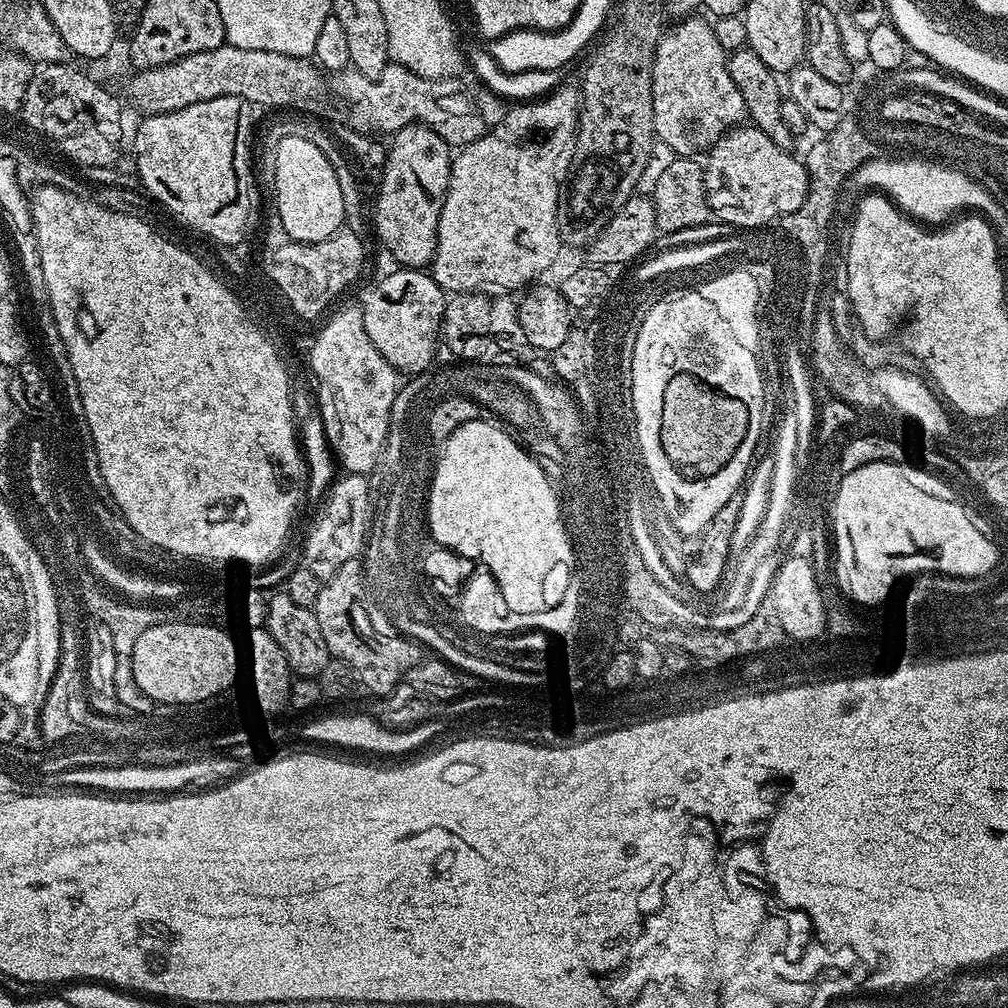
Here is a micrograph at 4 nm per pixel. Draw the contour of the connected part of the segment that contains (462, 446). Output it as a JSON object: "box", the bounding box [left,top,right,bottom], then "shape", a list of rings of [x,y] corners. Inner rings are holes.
{"box":[432,418,566,618],"shape":[[[477,418],[468,421],[449,434],[445,442],[444,464],[440,464],[436,475],[436,488],[432,488],[432,528],[436,528],[436,536],[439,540],[444,540],[444,545],[452,544],[450,548],[462,549],[465,561],[471,562],[473,558],[480,556],[480,552],[484,552],[484,560],[488,560],[488,564],[492,564],[492,572],[496,572],[496,576],[500,576],[500,583],[505,583],[506,591],[511,594],[513,607],[517,608],[521,618],[532,618],[540,613],[548,614],[557,605],[558,590],[563,589],[564,563],[566,563],[566,558],[562,553],[564,539],[560,537],[556,528],[557,511],[560,508],[559,502],[556,500],[555,490],[550,486],[548,476],[541,465],[536,460],[535,462],[532,461],[526,454],[528,452],[515,440],[516,445],[498,425],[491,424],[491,422],[496,422],[491,419],[488,420]]]}

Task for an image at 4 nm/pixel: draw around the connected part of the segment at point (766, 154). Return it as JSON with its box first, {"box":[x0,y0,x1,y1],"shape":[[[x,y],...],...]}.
{"box":[702,126,808,230],"shape":[[[737,126],[724,133],[706,153],[706,159],[703,161],[702,167],[704,169],[704,185],[708,191],[708,206],[711,215],[715,217],[717,221],[723,222],[725,220],[728,224],[733,224],[736,228],[742,228],[741,230],[760,230],[765,226],[771,225],[773,220],[778,219],[782,215],[790,215],[794,210],[798,210],[802,206],[803,200],[807,198],[808,194],[808,174],[805,168],[805,161],[798,155],[791,156],[793,153],[786,148],[779,148],[774,146],[774,142],[770,142],[770,138],[766,138],[766,134],[762,134],[762,130],[751,126]]]}

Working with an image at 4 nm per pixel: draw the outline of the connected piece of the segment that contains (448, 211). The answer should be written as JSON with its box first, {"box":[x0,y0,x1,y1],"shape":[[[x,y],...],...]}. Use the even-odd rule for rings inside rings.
{"box":[430,86,582,294],"shape":[[[565,86],[557,87],[555,90],[547,93],[543,98],[536,98],[533,99],[531,102],[520,102],[517,103],[515,106],[516,108],[512,108],[509,110],[508,113],[505,114],[504,117],[501,118],[500,121],[497,122],[496,125],[489,127],[487,131],[485,131],[484,135],[479,136],[473,144],[466,144],[463,145],[455,153],[453,162],[452,162],[452,169],[450,170],[450,182],[448,183],[448,189],[446,190],[446,194],[444,195],[444,205],[442,206],[442,214],[438,218],[438,234],[436,235],[436,253],[434,254],[434,258],[432,259],[432,263],[430,265],[430,275],[432,275],[436,281],[438,282],[438,286],[443,288],[445,293],[448,294],[455,294],[458,292],[475,292],[477,290],[512,290],[508,288],[520,288],[523,289],[525,286],[531,285],[533,283],[532,280],[535,276],[540,276],[543,274],[544,271],[547,270],[548,267],[551,266],[552,263],[556,260],[556,255],[560,252],[560,244],[562,245],[562,228],[561,225],[558,223],[558,216],[556,220],[556,203],[561,203],[562,200],[562,192],[556,189],[556,159],[560,156],[560,151],[564,148],[564,143],[571,141],[573,139],[577,123],[580,118],[580,109],[582,107],[582,97],[577,91],[575,87],[572,88],[564,88]]]}

